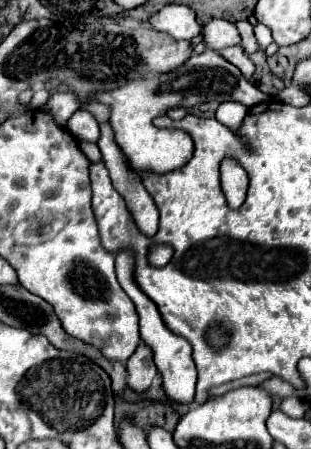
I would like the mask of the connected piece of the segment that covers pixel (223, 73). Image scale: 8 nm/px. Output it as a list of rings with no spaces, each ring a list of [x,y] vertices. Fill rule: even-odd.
[[[207,48],[203,54],[193,54],[183,66],[173,72],[161,74],[153,80],[135,80],[121,88],[97,91],[88,96],[111,106],[111,124],[115,130],[115,141],[129,158],[129,164],[135,172],[171,172],[181,168],[193,158],[194,143],[189,134],[179,129],[159,129],[153,126],[153,118],[163,116],[169,108],[175,106],[195,106],[199,102],[227,102],[235,100],[247,108],[263,102],[263,92],[243,78],[243,74],[227,62],[217,50]]]

